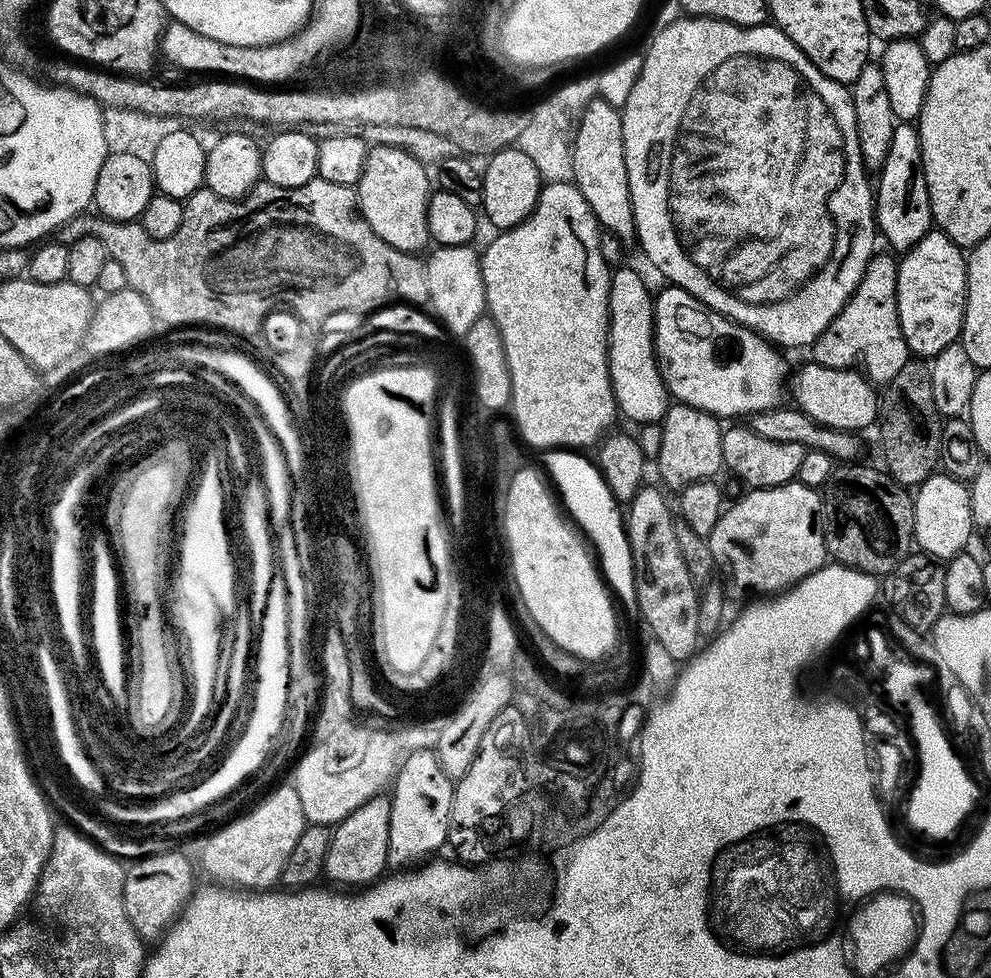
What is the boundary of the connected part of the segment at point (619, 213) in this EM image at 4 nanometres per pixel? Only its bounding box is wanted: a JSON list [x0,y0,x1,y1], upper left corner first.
[570,98,636,242]

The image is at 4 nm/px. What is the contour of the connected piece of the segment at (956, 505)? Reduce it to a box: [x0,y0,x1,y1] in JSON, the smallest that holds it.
[910,470,974,562]

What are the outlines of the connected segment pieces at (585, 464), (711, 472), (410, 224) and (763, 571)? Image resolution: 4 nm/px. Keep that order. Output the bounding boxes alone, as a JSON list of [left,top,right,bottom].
[[543,450,636,606],[654,402,724,490],[354,144,430,254],[706,479,828,590]]

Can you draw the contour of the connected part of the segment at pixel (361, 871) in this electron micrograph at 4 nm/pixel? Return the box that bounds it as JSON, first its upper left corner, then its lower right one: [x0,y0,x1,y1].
[324,795,392,890]

